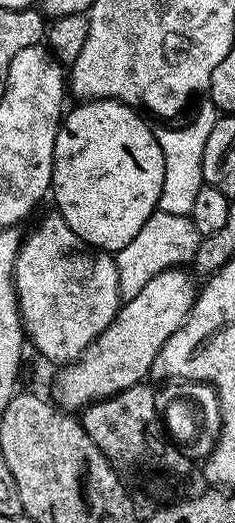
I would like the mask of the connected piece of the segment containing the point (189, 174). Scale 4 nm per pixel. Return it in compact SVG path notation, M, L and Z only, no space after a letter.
M204 102L200 113L185 128L155 129L158 146L162 146L164 159L164 177L162 178L162 194L159 210L176 212L178 215L189 215L194 210L194 197L204 185L202 174L202 150L206 150L206 138L210 138L210 130L214 130L218 119L218 109L211 102Z

